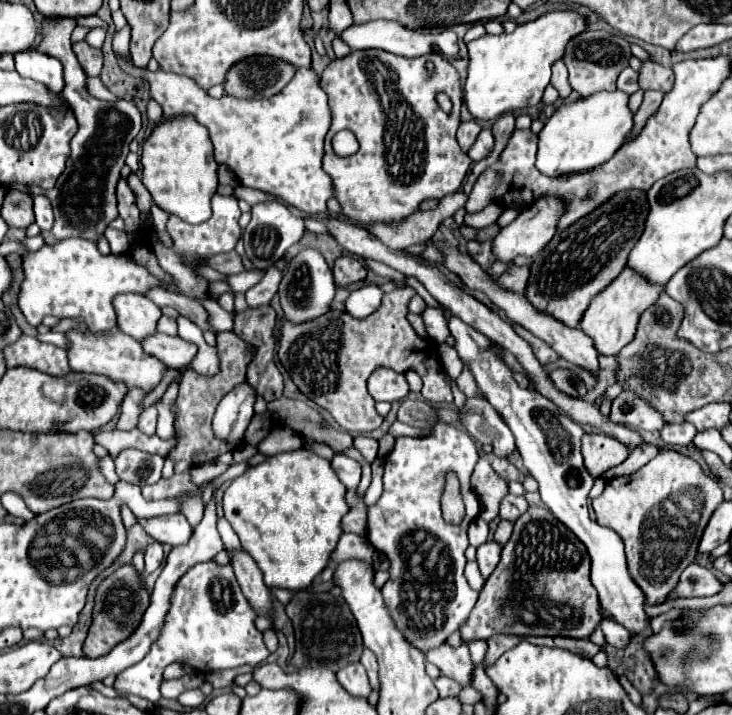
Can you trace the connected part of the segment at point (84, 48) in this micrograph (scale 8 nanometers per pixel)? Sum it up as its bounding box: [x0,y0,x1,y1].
[72,42,104,76]

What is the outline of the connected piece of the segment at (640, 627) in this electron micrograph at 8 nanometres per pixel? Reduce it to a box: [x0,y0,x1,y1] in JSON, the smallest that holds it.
[448,316,650,634]

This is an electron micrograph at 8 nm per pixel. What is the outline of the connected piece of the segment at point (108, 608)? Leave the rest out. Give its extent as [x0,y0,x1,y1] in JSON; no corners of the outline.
[82,566,150,658]

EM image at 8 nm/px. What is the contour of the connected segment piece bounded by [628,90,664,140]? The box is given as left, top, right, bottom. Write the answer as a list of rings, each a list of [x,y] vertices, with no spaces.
[[[654,90],[644,92],[644,102],[642,102],[642,106],[638,108],[638,112],[634,114],[634,128],[632,128],[632,132],[630,132],[630,138],[628,138],[628,140],[636,138],[636,136],[640,134],[640,130],[642,130],[642,128],[644,128],[644,124],[646,124],[646,120],[648,120],[648,118],[658,110],[658,106],[660,106],[662,98],[664,98],[664,94],[662,94],[662,92],[654,92]]]

